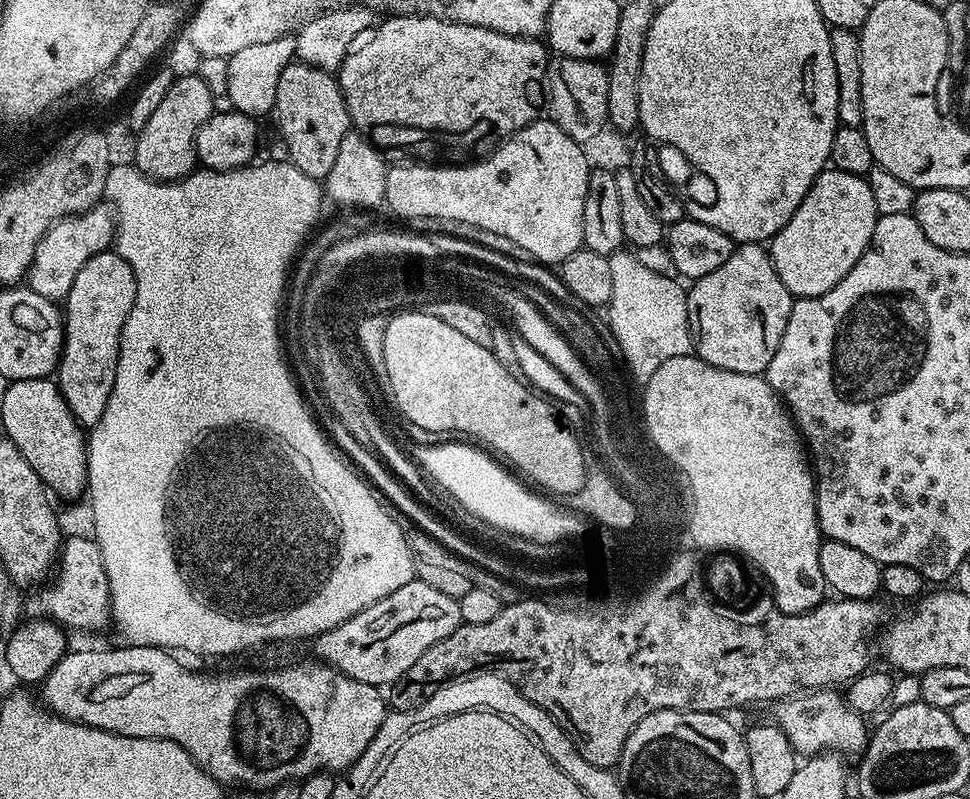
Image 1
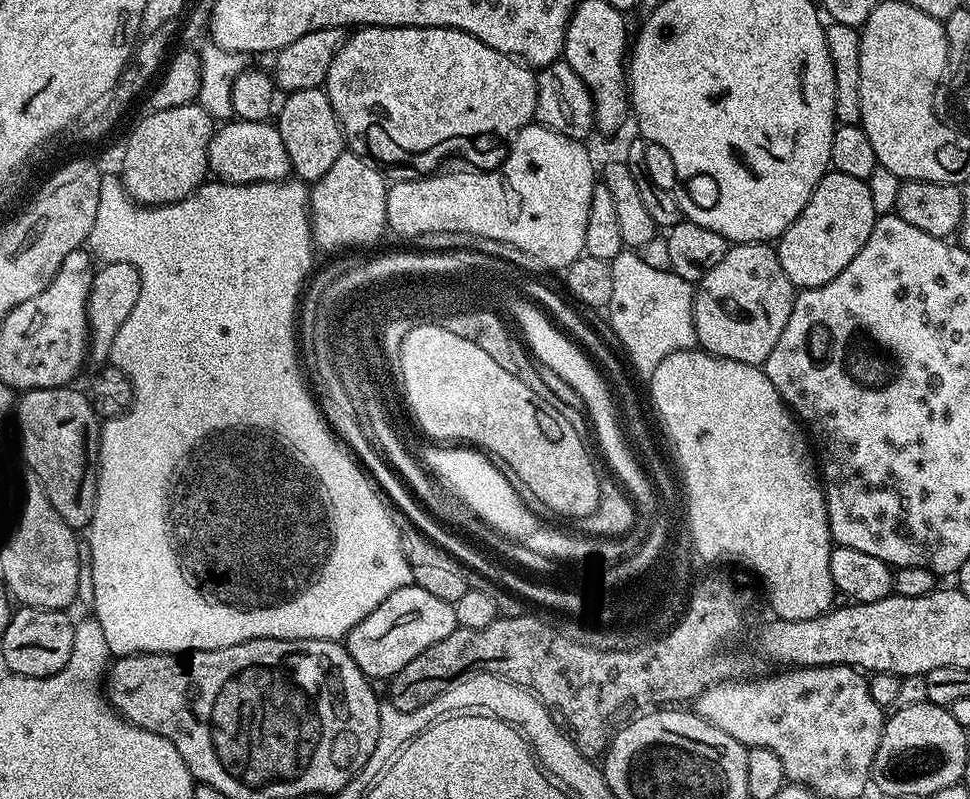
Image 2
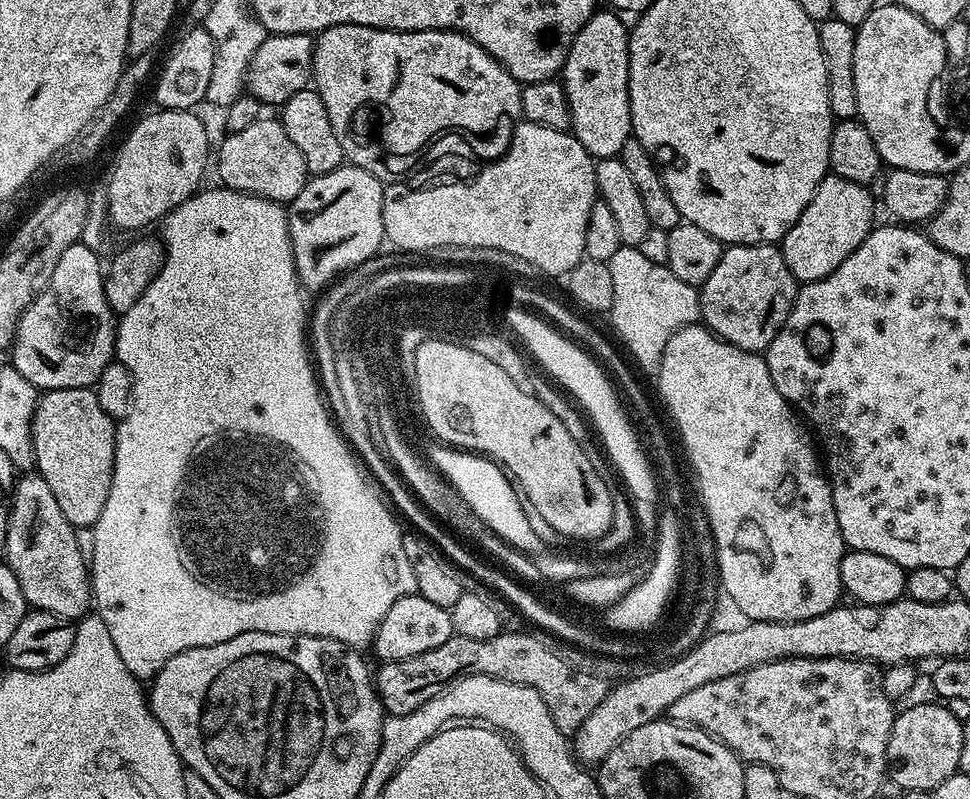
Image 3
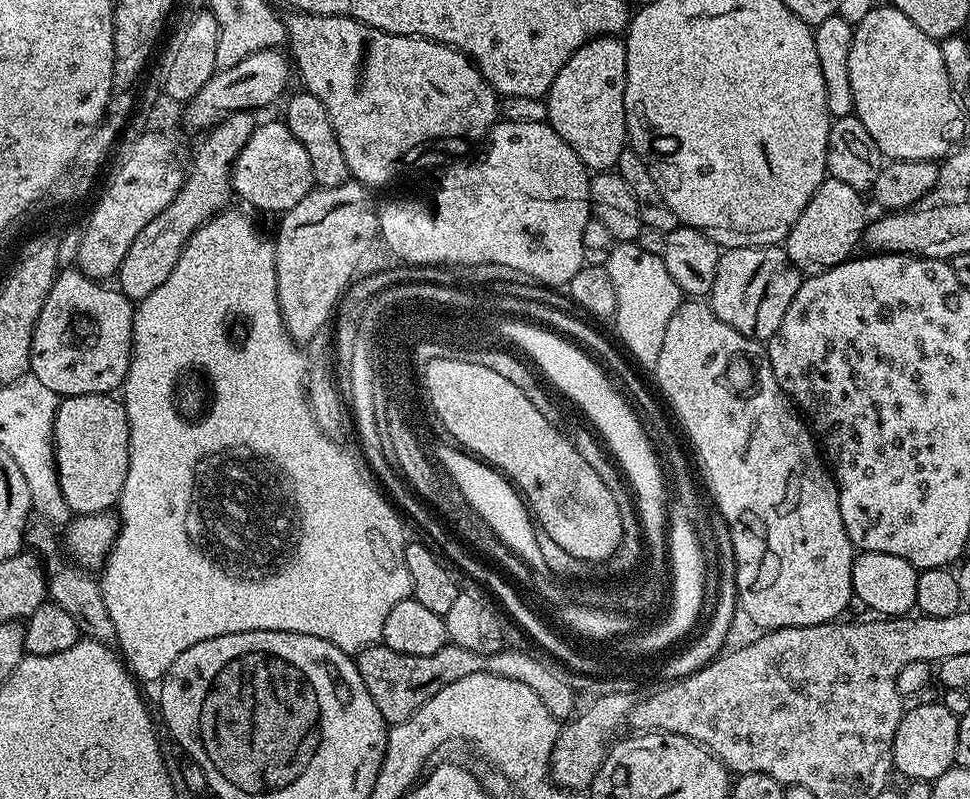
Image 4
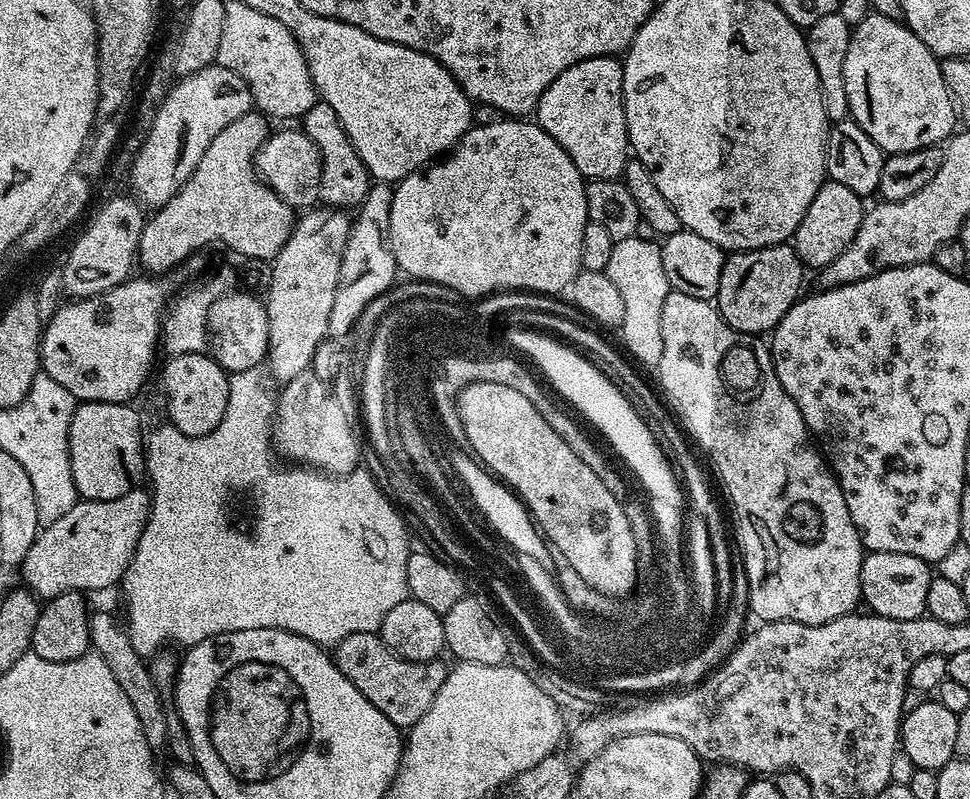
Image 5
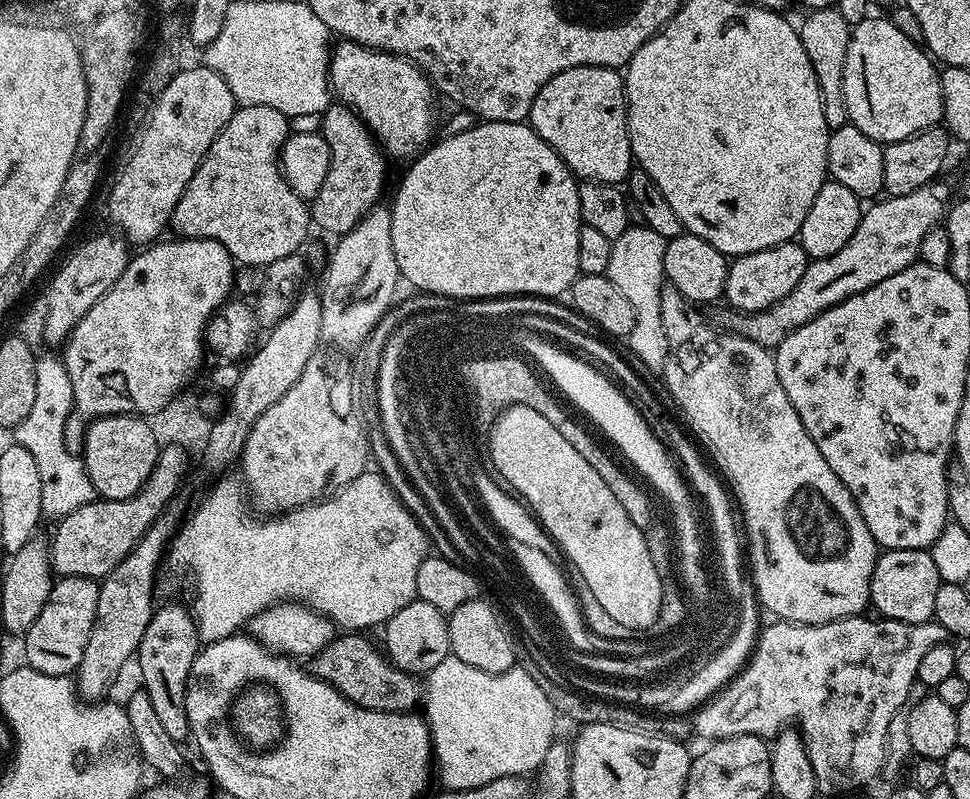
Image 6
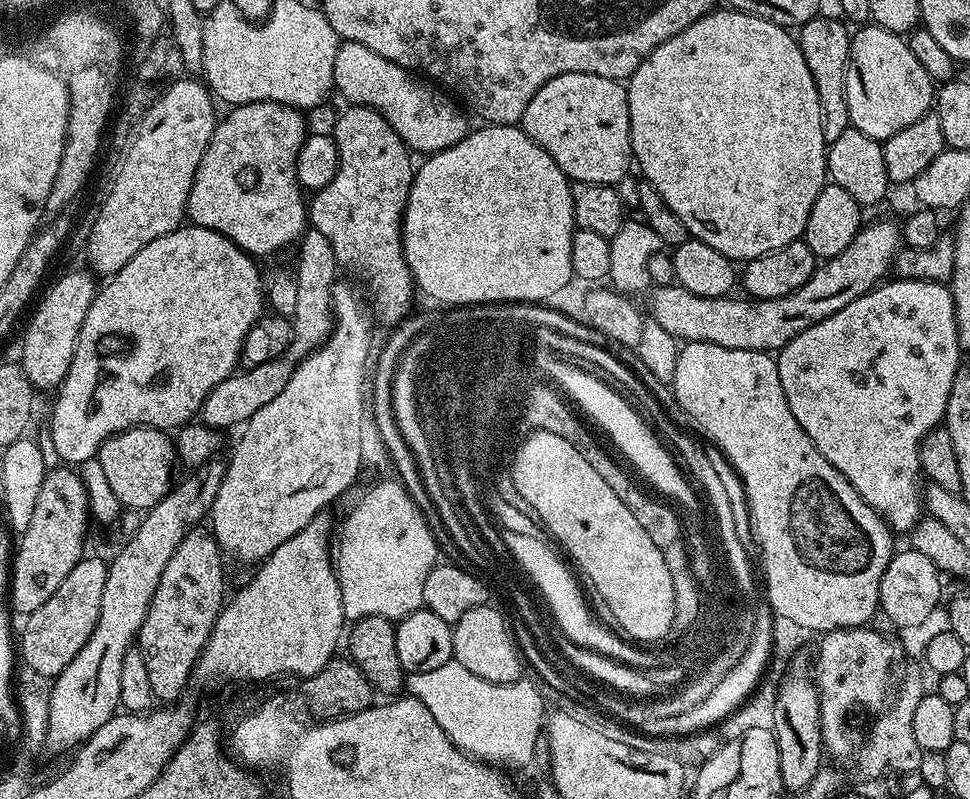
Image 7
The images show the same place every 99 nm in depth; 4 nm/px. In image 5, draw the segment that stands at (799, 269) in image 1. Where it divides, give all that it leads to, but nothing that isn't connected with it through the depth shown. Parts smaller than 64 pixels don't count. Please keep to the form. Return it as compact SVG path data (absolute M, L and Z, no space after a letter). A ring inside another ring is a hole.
M825 179L818 194L814 194L814 202L810 202L810 210L806 210L794 237L794 247L801 264L819 270L834 262L834 258L838 258L838 254L850 246L854 234L858 234L865 211L865 201L854 194L854 190L842 186L842 182Z

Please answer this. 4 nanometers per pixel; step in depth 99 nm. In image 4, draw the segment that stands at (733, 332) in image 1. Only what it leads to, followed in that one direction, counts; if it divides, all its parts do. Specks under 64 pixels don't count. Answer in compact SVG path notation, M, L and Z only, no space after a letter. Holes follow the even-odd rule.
M783 247L729 248L720 254L710 307L726 326L734 326L734 330L752 340L766 342L782 326L782 318L790 310L794 294L798 294L801 279L801 272L790 262Z

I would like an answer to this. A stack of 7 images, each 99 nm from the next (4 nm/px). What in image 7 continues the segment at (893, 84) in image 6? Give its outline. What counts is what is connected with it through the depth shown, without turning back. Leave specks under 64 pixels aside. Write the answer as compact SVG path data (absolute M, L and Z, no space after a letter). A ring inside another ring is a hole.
M871 22L857 27L851 33L852 45L848 51L846 70L846 106L851 127L862 130L870 138L881 142L888 140L898 130L906 130L913 122L918 122L933 107L934 82L918 58L910 50L907 39L899 32L891 32Z

